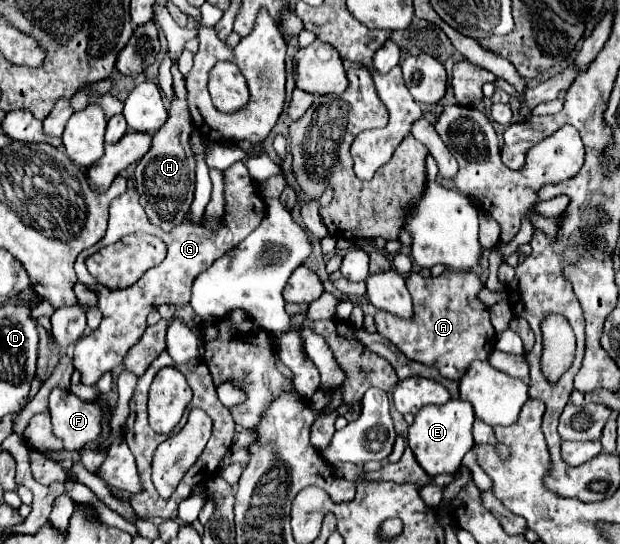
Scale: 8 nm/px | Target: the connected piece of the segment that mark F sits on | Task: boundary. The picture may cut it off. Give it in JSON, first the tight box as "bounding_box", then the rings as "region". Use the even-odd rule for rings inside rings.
{"bounding_box":[50,389,104,451],"region":[[[52,389],[50,393],[50,415],[52,415],[52,431],[56,437],[64,441],[64,449],[78,451],[86,443],[96,443],[102,435],[102,421],[104,421],[104,407],[96,401],[82,401],[68,389]]]}

